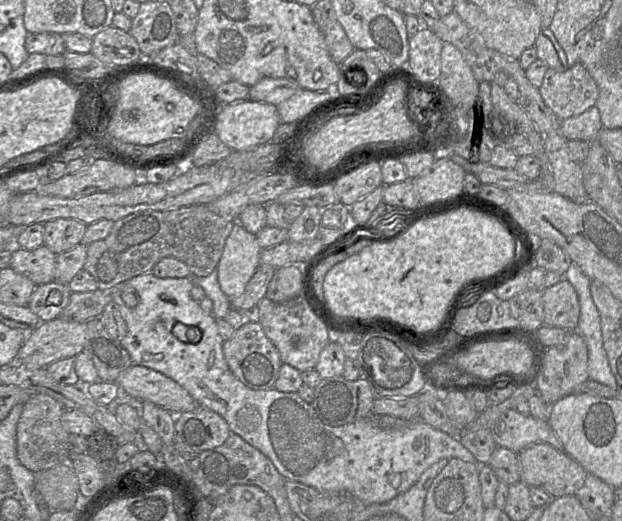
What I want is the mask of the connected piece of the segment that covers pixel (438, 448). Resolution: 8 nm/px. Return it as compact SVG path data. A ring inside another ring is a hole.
M145 273L133 277L125 282L122 282L111 289L108 289L112 290L110 300L118 305L121 316L127 326L127 333L125 337L120 341L120 344L128 352L133 364L150 368L168 376L169 378L179 383L183 388L185 388L190 393L190 395L196 400L199 406L208 408L221 415L227 421L231 432L238 434L246 442L248 442L249 444L257 448L259 451L261 451L263 454L265 454L273 462L274 466L277 468L279 473L286 480L299 482L325 493L346 493L362 505L383 504L389 502L396 496L409 490L419 480L419 478L426 469L428 469L432 464L438 462L443 458L458 458L465 462L480 465L478 464L477 460L472 455L472 453L462 445L462 443L457 437L450 436L449 434L432 427L431 425L427 424L421 419L414 420L412 423L409 423L409 425L405 428L384 429L379 427L378 424L375 423L375 421L372 419L372 415L374 414L371 412L371 414L368 417L364 417L359 420L354 420L353 422L350 422L348 424L344 424L341 426L330 426L324 423L319 418L312 406L312 403L307 403L306 401L304 401L300 397L298 392L281 392L279 390L276 390L276 388L274 387L265 390L254 390L247 387L230 370L224 356L224 341L218 331L217 319L213 315L208 315L204 313L199 305L200 302L196 302L195 300L193 300L193 298L191 297L192 287L193 281L191 273L190 276L184 278L158 278L154 276L152 273ZM125 286L133 287L134 289L136 289L140 296L140 301L138 305L136 305L133 308L128 307L120 296L120 292ZM177 323L189 327L188 331L191 334L190 342L182 341L176 335L174 335L173 328Z

